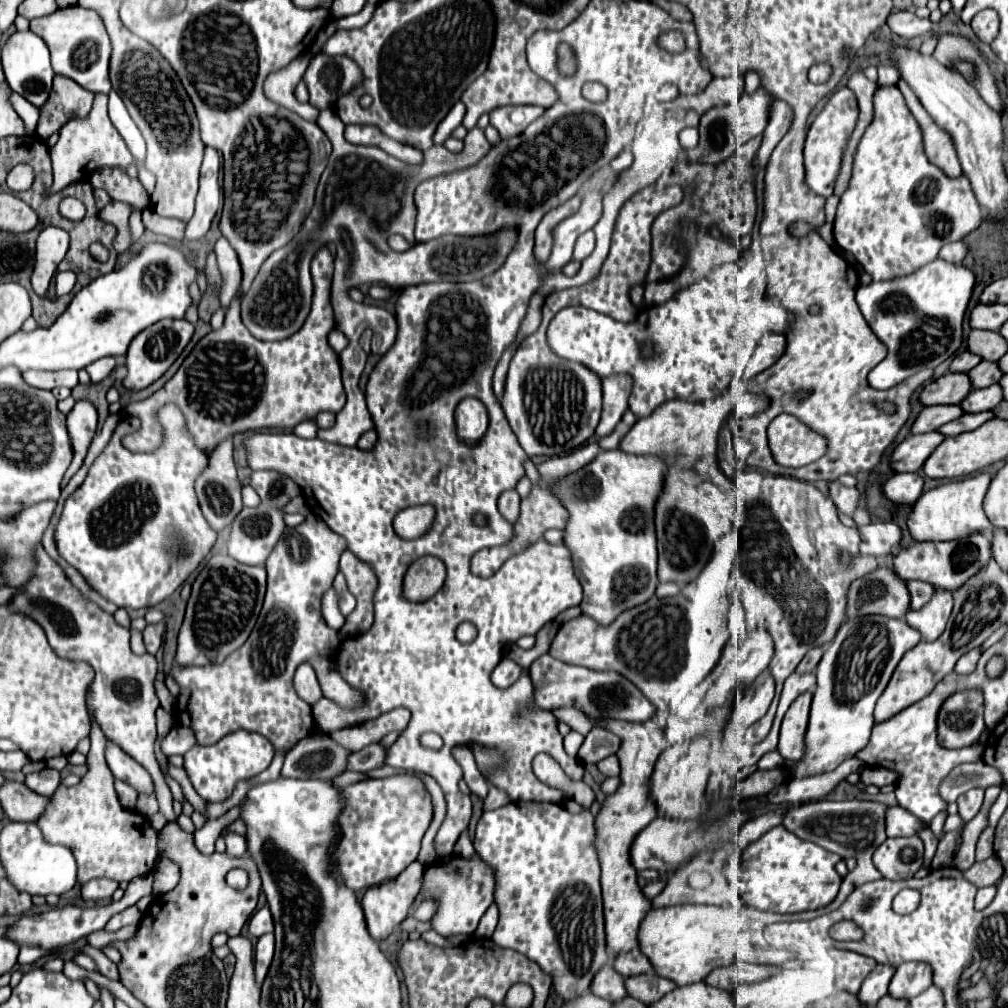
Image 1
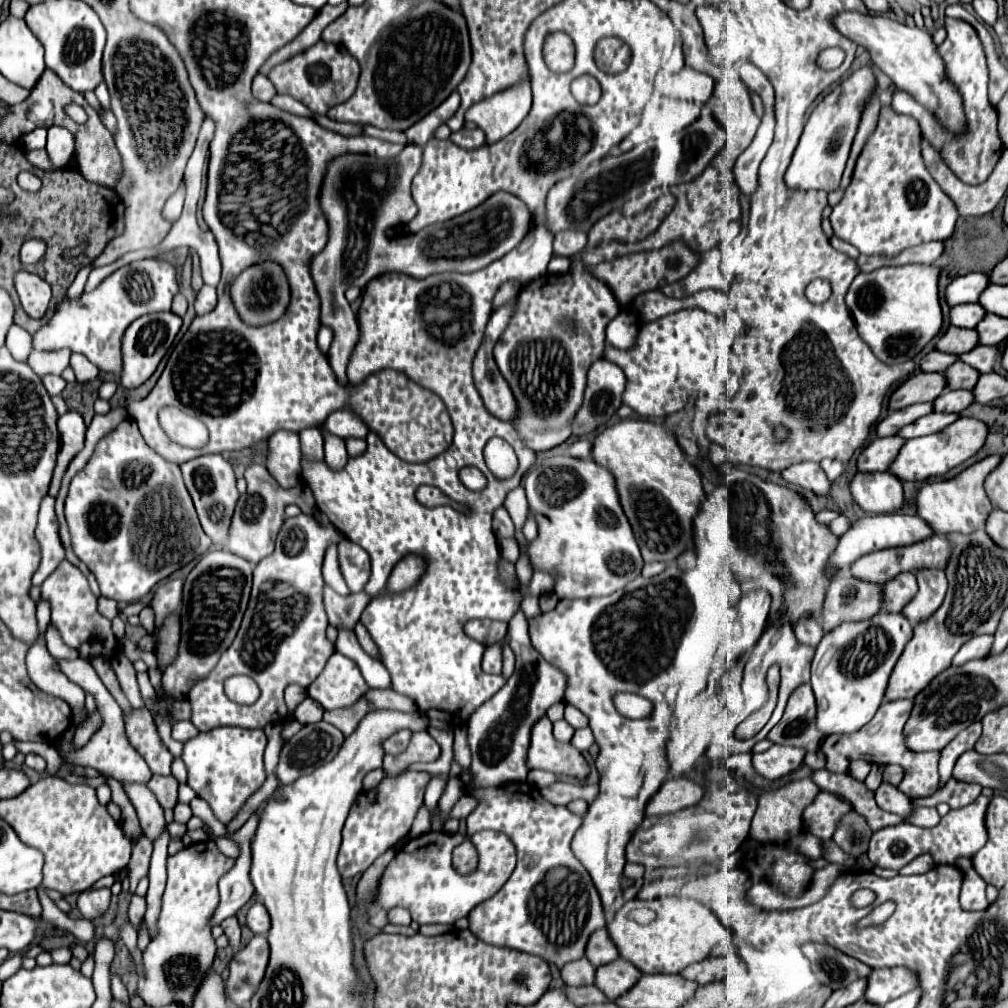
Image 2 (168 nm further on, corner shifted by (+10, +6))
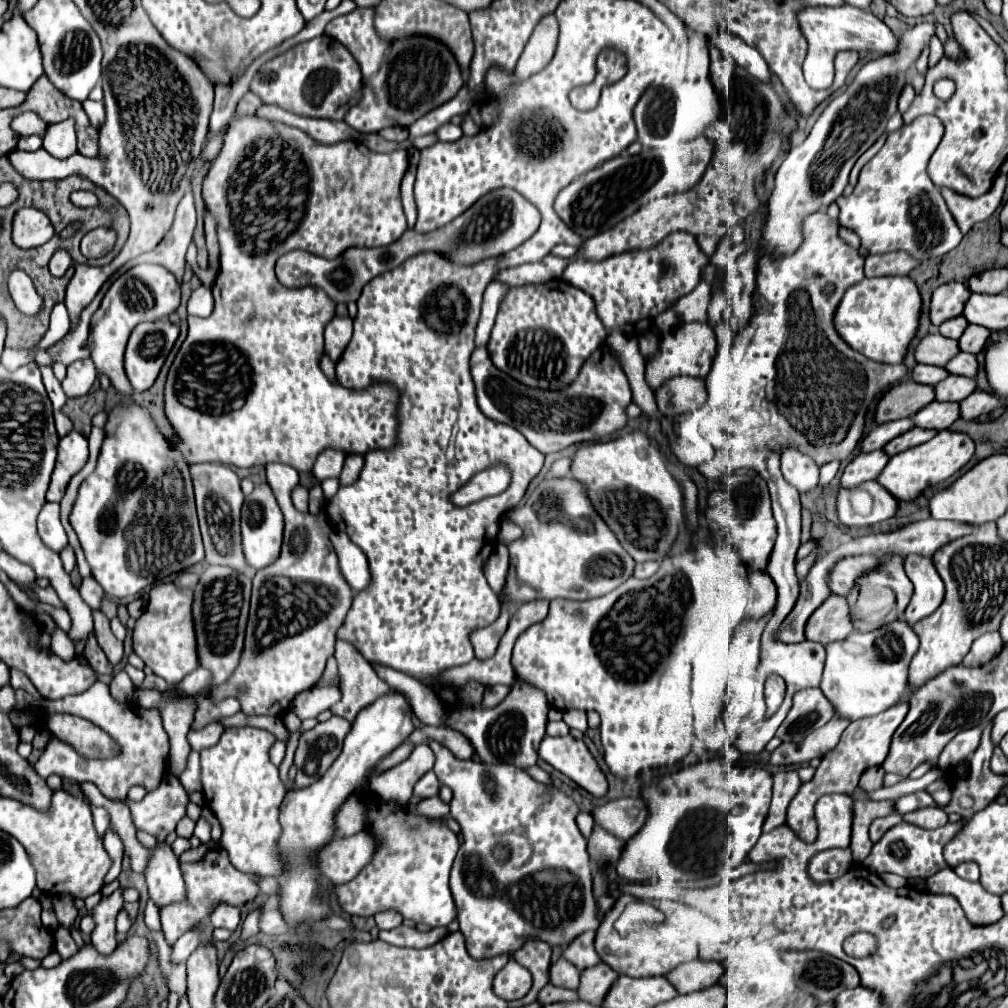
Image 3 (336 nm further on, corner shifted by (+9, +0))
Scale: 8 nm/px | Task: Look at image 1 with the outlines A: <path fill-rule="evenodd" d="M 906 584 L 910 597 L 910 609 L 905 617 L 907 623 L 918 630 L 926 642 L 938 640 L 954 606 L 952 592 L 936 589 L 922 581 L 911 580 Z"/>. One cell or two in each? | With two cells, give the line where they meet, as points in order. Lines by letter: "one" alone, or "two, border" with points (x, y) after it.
A: two, border (936, 589), (921, 607), (909, 609)

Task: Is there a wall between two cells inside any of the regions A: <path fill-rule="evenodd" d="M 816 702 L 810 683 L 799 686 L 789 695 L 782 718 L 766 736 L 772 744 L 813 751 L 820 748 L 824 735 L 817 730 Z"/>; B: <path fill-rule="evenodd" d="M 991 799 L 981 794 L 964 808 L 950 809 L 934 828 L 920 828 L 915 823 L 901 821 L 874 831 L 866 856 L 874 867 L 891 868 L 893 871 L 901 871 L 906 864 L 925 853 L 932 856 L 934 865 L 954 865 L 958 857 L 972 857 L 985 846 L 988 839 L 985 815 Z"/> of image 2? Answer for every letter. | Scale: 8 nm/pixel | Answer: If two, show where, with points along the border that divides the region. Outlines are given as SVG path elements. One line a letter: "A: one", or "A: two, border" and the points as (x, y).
A: one
B: one

